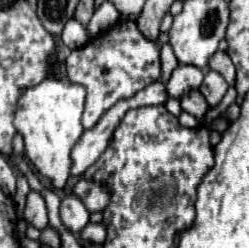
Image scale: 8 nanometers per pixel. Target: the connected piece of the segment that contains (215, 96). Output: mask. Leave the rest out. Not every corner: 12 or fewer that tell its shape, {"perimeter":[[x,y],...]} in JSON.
{"perimeter":[[208,70],[200,92],[208,104],[220,104],[228,84],[218,72]]}

